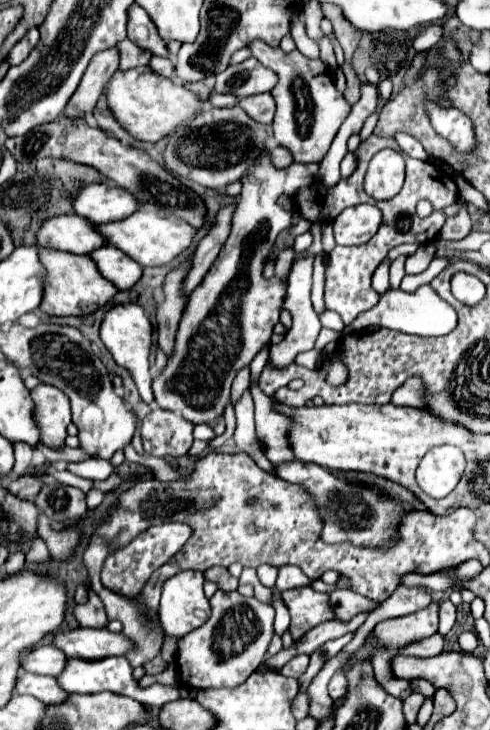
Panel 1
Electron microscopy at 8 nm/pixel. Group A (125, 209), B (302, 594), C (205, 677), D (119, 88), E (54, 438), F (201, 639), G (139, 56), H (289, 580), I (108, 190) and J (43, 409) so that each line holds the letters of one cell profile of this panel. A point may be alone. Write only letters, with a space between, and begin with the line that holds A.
A I
B
C F
D
E J
G
H

